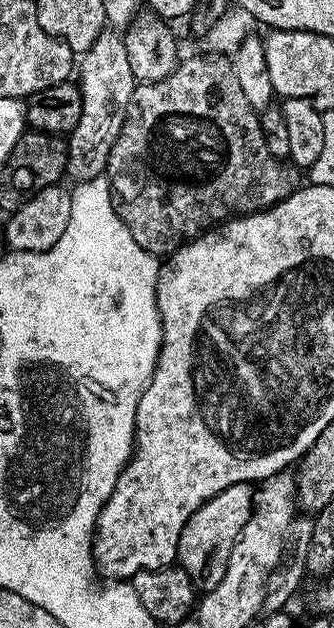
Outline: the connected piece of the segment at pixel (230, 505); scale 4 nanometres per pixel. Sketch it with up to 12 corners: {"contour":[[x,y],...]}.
{"contour":[[228,485],[188,517],[177,562],[199,592],[220,585],[255,488]]}

